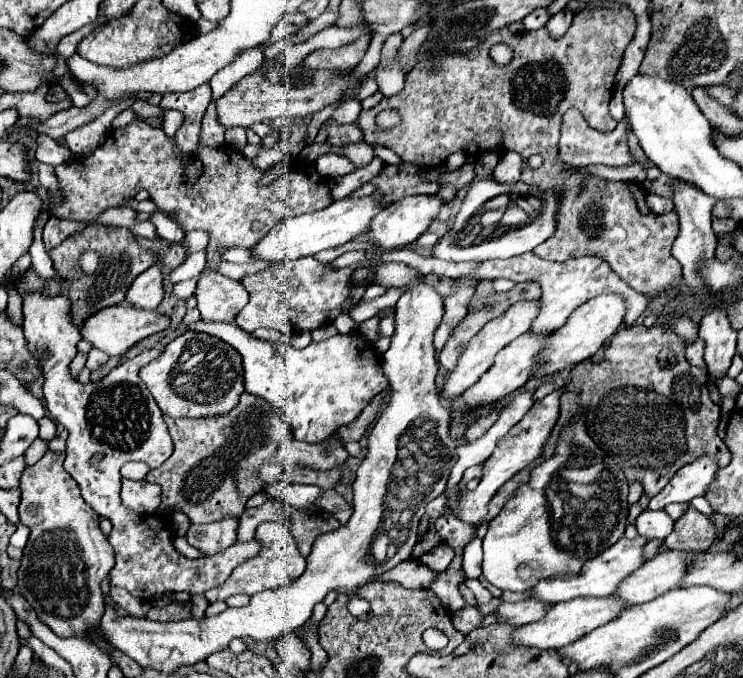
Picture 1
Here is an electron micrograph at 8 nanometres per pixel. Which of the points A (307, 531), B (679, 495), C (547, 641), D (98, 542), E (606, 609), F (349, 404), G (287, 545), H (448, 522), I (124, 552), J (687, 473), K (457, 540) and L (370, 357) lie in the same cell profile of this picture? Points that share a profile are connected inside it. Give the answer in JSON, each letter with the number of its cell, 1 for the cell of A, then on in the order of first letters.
{"A":1,"B":2,"C":3,"D":4,"E":3,"F":5,"G":6,"H":7,"I":8,"J":2,"K":7,"L":5}

